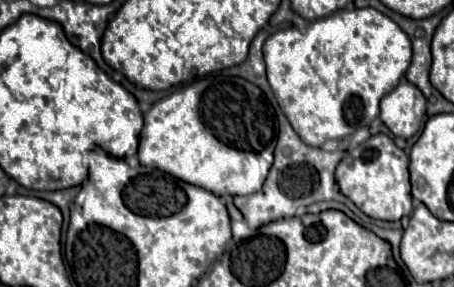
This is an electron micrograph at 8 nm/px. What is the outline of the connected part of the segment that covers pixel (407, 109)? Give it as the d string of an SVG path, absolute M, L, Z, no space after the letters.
M403 80L381 100L381 120L395 136L411 138L421 128L425 104L427 100L421 90Z

